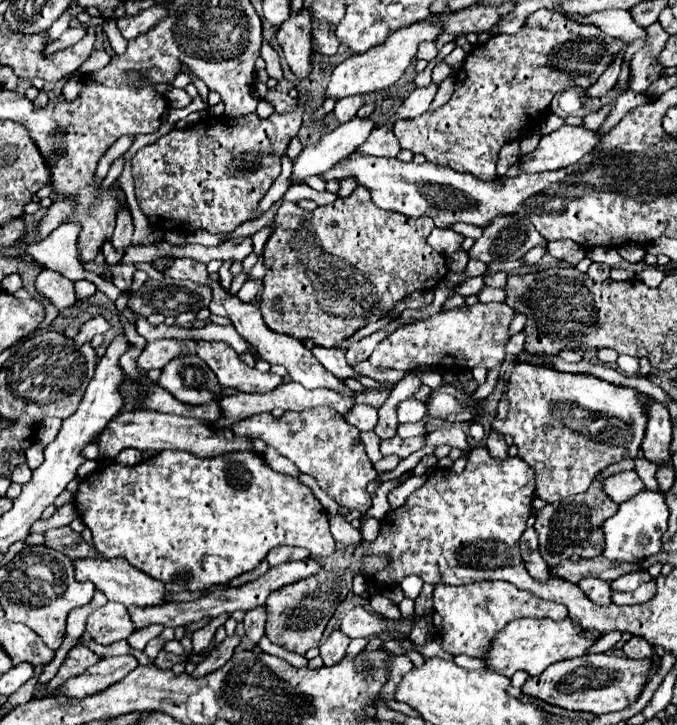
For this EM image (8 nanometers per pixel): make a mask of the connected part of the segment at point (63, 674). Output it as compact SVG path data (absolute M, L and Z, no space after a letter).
M73 646L71 650L69 650L69 654L67 654L67 658L65 658L65 662L61 664L61 668L59 668L59 672L57 672L57 676L45 686L45 690L47 692L53 692L57 686L61 686L65 680L69 680L69 678L73 678L73 676L79 676L81 672L85 672L85 668L89 668L89 666L93 666L95 662L99 662L101 658L93 652L93 650L89 650L87 646Z

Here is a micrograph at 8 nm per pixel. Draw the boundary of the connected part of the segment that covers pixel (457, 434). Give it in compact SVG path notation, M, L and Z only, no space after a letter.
M445 424L445 426L439 426L435 428L433 432L429 432L425 436L426 445L434 445L436 447L441 444L447 444L451 448L459 448L463 452L469 454L469 444L467 444L467 434L459 428L459 426L453 426L453 424Z

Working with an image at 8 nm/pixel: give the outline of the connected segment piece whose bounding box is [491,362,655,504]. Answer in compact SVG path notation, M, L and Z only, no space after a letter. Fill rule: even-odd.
M517 362L505 394L509 400L507 418L495 418L491 426L503 435L513 436L521 460L535 470L535 496L547 504L585 492L603 468L623 458L635 458L647 430L647 406L655 402L655 398L635 388L613 386L595 376L557 372L527 362ZM565 406L581 408L607 422L617 422L621 428L617 428L617 424L605 426L599 434L575 430L575 420L569 420L571 412L565 412Z

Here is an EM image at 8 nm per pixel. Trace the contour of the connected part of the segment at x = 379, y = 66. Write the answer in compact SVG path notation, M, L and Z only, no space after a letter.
M415 22L407 28L399 28L395 30L383 44L371 48L371 52L365 52L363 56L349 56L347 60L343 60L331 76L329 88L327 88L327 98L343 98L343 96L351 96L351 94L369 94L379 90L377 84L381 84L381 90L393 86L405 72L405 68L411 64L411 60L417 54L417 48L421 42L435 42L439 36L443 34L441 24L433 24L433 22Z

